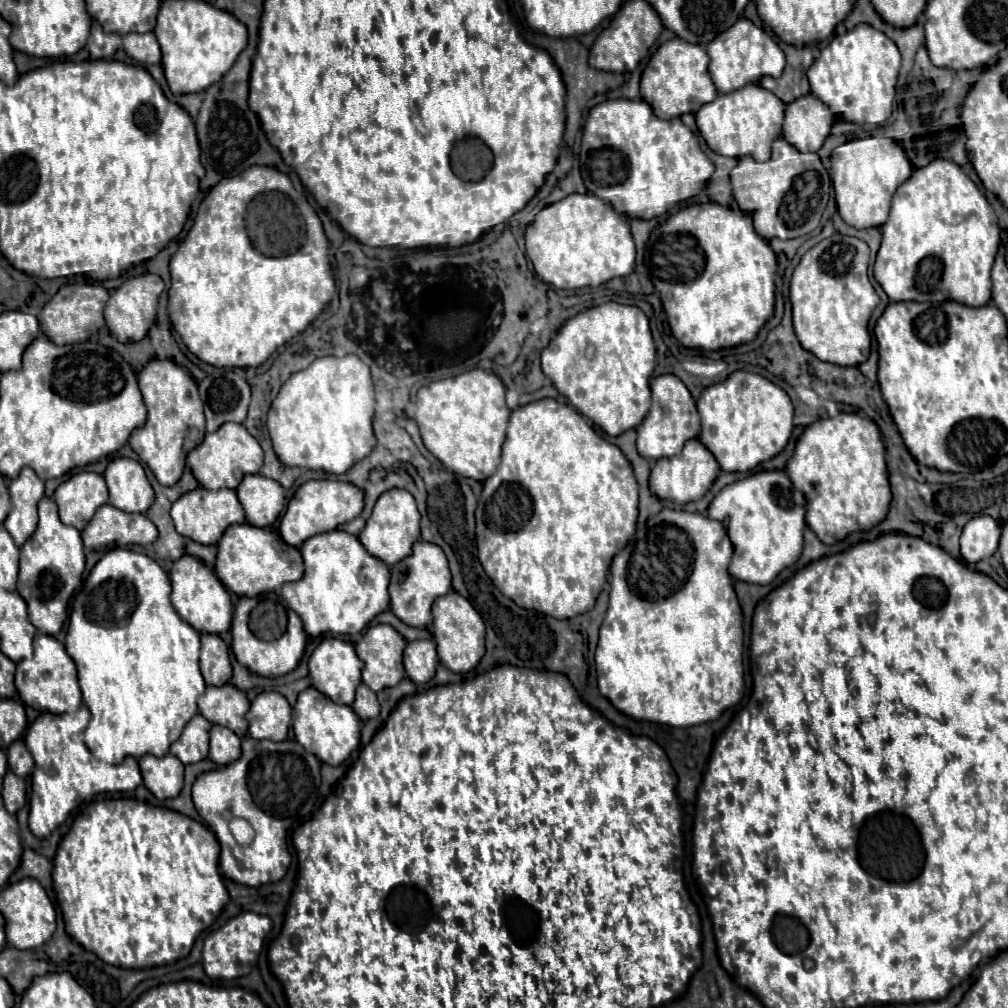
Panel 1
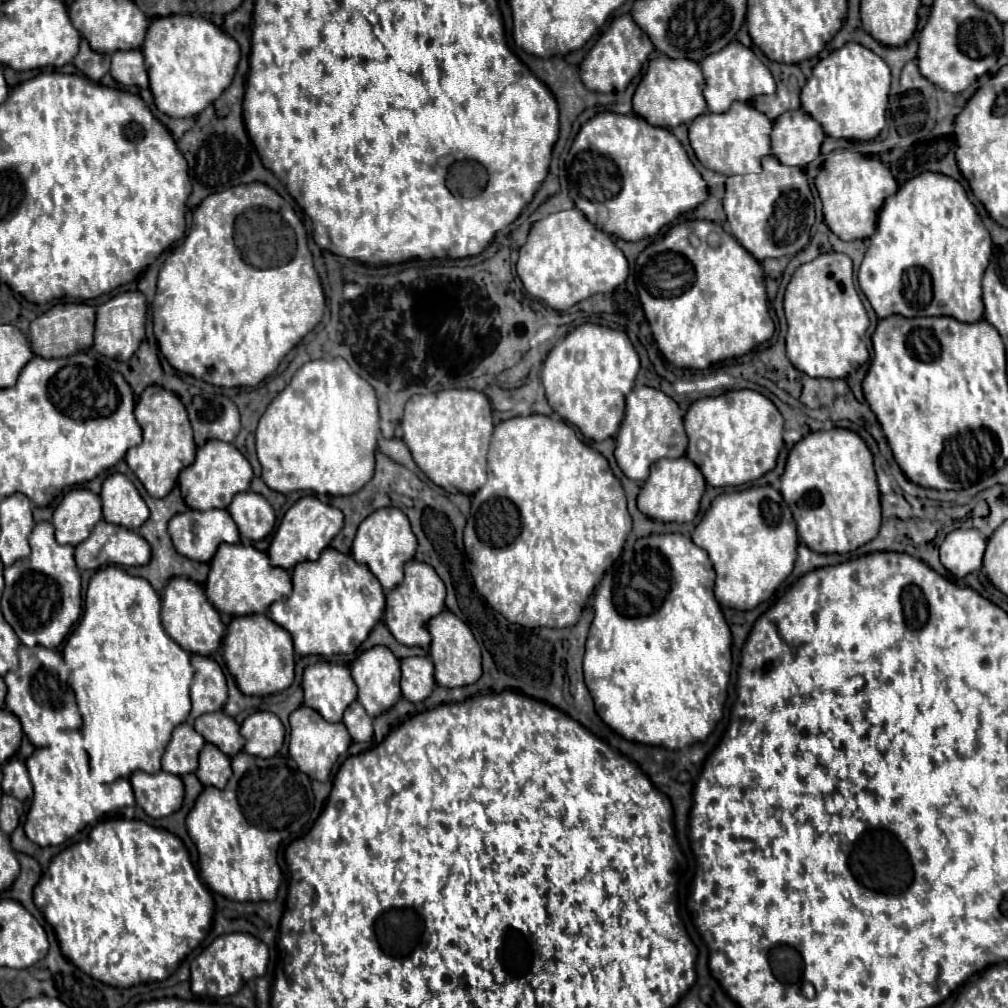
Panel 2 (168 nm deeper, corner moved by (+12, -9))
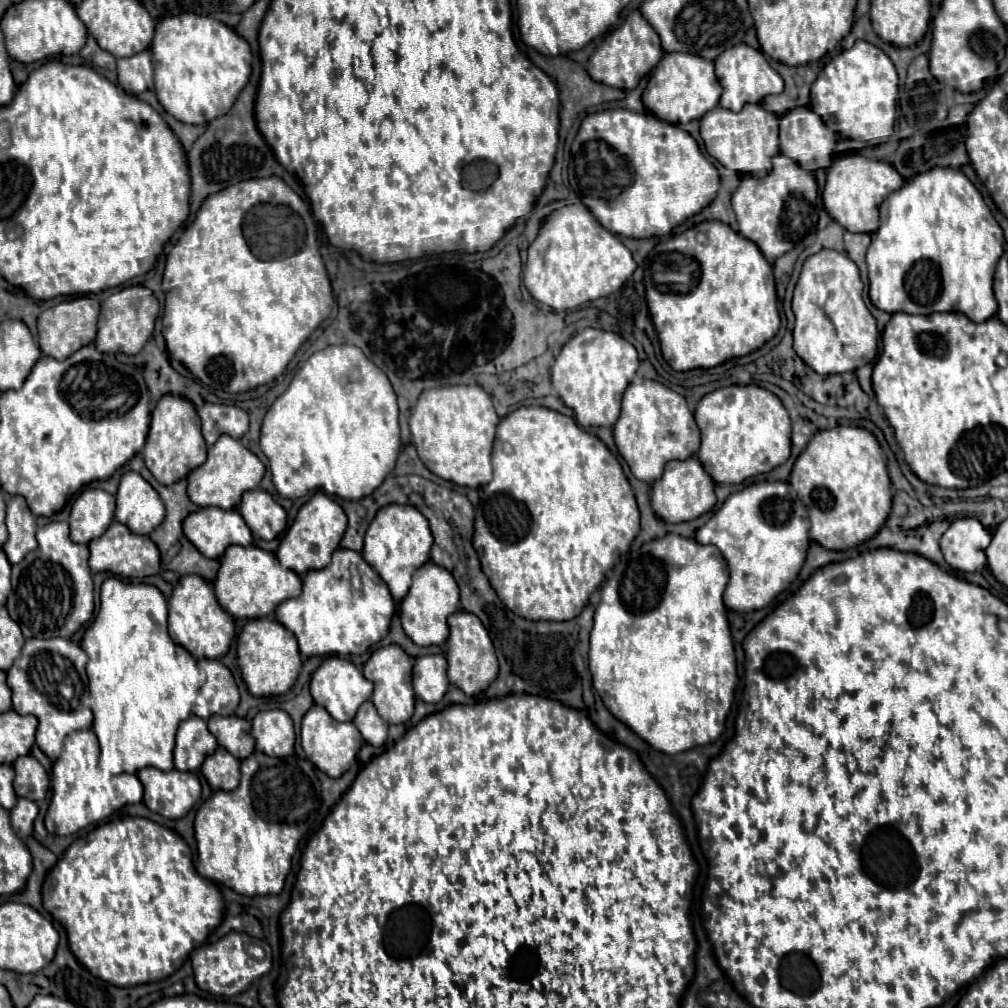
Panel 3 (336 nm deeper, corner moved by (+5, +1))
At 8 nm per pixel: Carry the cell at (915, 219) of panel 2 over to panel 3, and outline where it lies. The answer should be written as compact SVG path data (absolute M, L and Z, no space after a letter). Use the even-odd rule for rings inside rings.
M931 168L903 188L891 192L881 204L881 226L871 234L867 250L869 268L869 298L889 314L931 314L931 312L961 312L975 322L989 320L997 314L993 296L993 272L1003 254L1003 230L983 202L983 196L973 182L955 168Z

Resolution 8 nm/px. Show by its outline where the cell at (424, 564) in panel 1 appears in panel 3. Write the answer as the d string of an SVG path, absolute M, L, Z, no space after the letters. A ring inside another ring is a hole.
M425 562L413 574L413 584L407 596L399 602L399 616L405 634L419 646L443 644L447 640L447 616L459 610L459 588L449 570L437 566L435 562Z

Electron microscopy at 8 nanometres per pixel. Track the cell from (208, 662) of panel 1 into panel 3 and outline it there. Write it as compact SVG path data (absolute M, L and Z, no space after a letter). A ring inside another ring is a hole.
M201 658L197 660L199 672L205 676L205 684L199 690L193 714L207 720L211 714L229 716L239 704L239 690L233 674L221 660Z

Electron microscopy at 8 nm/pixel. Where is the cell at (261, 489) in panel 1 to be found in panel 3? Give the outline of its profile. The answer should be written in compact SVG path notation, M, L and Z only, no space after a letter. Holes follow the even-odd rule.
M249 490L237 506L251 532L263 540L273 540L285 530L287 514L265 490Z

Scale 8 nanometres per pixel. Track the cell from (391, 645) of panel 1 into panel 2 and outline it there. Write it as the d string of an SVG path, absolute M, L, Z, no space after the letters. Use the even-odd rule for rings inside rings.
M374 646L374 648L362 652L350 670L352 670L352 678L358 686L358 702L366 708L366 712L372 718L384 714L402 698L402 694L400 694L400 660L386 646Z

